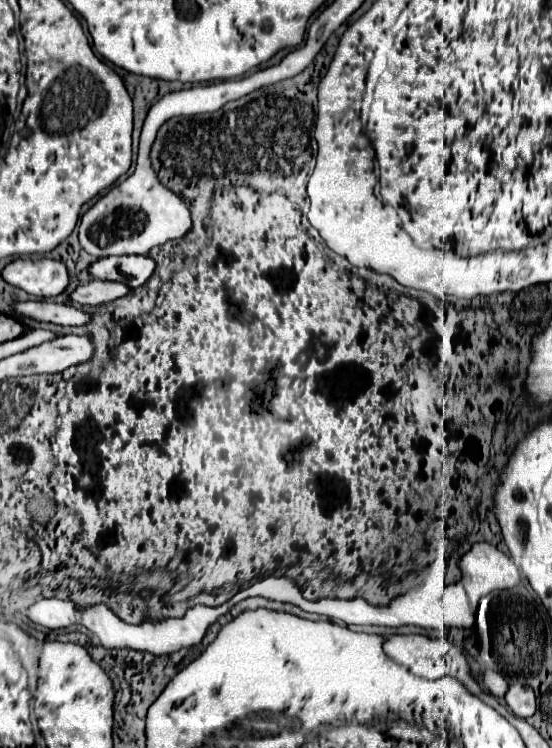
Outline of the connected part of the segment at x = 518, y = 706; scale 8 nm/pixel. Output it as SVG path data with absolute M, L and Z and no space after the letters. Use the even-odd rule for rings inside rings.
M511 684L503 696L503 702L515 716L529 718L535 714L535 694L529 686Z

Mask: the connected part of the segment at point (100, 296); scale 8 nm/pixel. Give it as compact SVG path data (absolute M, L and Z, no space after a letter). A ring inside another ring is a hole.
M91 280L85 286L79 286L71 296L69 296L69 304L77 306L77 308L85 308L85 306L101 306L107 304L115 298L121 298L129 292L129 288L125 284L119 282L101 282L101 280Z

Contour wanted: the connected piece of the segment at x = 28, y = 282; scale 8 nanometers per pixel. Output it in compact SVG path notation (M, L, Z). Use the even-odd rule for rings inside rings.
M17 258L3 268L3 280L27 294L51 298L61 294L69 284L69 274L63 262L57 260L25 260Z

